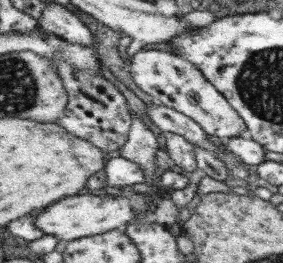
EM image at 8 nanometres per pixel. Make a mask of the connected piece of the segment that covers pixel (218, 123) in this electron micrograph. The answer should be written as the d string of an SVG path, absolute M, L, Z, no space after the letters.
M141 49L130 60L128 72L135 84L161 105L181 111L201 126L208 135L226 141L247 134L247 127L238 112L205 77L184 57L169 51Z

